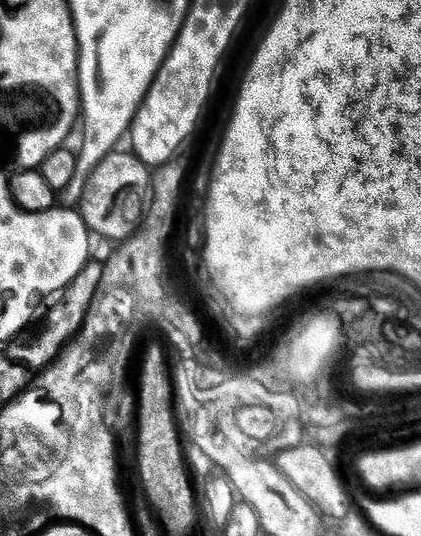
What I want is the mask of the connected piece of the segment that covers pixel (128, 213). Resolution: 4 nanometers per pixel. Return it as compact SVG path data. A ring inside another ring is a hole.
M123 149L107 155L105 161L101 161L101 165L94 167L85 185L83 199L77 204L77 210L83 216L92 236L119 239L115 241L130 240L139 230L139 224L143 222L151 193L152 178L149 167L134 153L126 155ZM131 219L133 229L131 225L127 225Z

